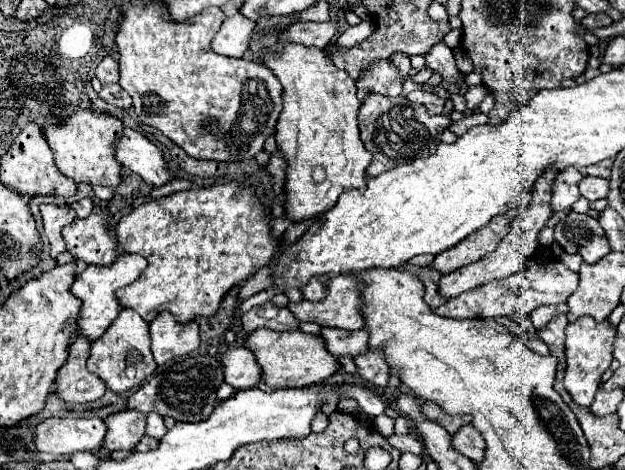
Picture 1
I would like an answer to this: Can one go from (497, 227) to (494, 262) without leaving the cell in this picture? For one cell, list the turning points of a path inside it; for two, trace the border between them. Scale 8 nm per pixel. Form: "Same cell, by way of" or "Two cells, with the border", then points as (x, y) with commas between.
Two cells, with the border (442, 274), (449, 274), (451, 271), (455, 271), (455, 269), (470, 265), (481, 259), (481, 257), (495, 251), (501, 239), (509, 232), (511, 215)

